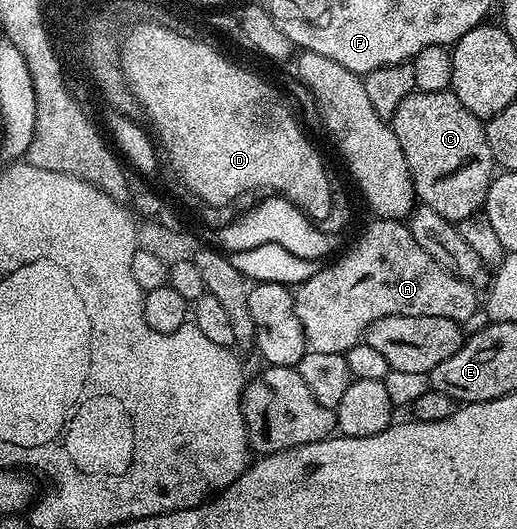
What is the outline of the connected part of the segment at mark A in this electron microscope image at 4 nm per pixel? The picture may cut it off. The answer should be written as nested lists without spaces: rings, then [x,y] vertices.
[[[379,218],[378,220],[371,221],[375,222],[368,224],[367,231],[365,231],[343,255],[340,253],[338,257],[331,260],[336,260],[336,262],[328,261],[326,264],[320,265],[316,274],[308,278],[307,282],[302,282],[294,287],[295,311],[297,312],[297,320],[301,320],[301,328],[305,332],[308,350],[346,354],[349,348],[353,348],[358,342],[364,341],[368,328],[370,328],[374,322],[381,320],[385,316],[445,316],[449,320],[463,324],[466,323],[466,318],[474,316],[475,309],[477,309],[478,306],[480,309],[480,291],[476,289],[476,287],[468,284],[465,280],[453,276],[445,268],[441,268],[441,264],[437,264],[437,260],[433,260],[433,256],[429,256],[429,252],[425,252],[425,248],[421,244],[417,244],[417,240],[413,240],[410,225],[404,224],[402,221],[393,218]]]

